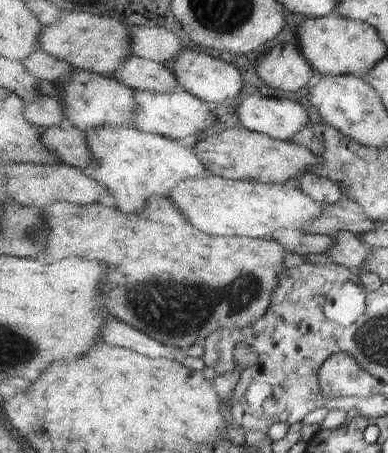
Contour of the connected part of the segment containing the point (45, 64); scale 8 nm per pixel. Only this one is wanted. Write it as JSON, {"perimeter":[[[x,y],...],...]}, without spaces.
{"perimeter":[[[40,47],[30,56],[20,60],[20,62],[39,79],[44,79],[55,84],[59,82],[64,75],[76,70],[73,64],[48,54]]]}

